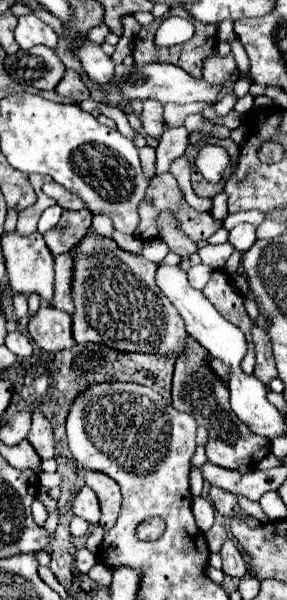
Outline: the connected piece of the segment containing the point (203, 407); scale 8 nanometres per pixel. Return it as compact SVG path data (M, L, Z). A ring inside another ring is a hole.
M186 334L186 346L184 352L178 356L174 366L174 380L172 380L172 406L180 412L186 412L194 418L198 418L198 424L208 430L208 444L206 444L206 456L212 464L222 468L238 470L240 466L254 466L264 456L270 454L270 440L254 434L246 424L230 412L228 404L228 386L214 376L214 370L210 368L210 354L198 344L192 336Z

